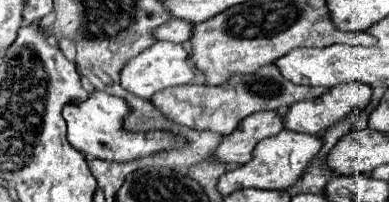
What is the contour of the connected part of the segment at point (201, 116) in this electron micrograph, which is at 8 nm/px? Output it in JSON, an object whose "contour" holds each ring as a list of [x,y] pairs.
{"contour":[[[266,64],[258,68],[254,74],[232,74],[224,84],[220,86],[208,86],[208,84],[184,84],[174,86],[162,92],[156,92],[150,102],[166,116],[170,122],[188,126],[194,130],[210,130],[218,134],[230,134],[236,130],[236,126],[250,114],[260,110],[282,110],[288,108],[294,102],[300,100],[312,100],[322,96],[326,90],[320,88],[308,88],[308,86],[296,86],[288,82],[280,70],[276,70],[276,64]]]}

